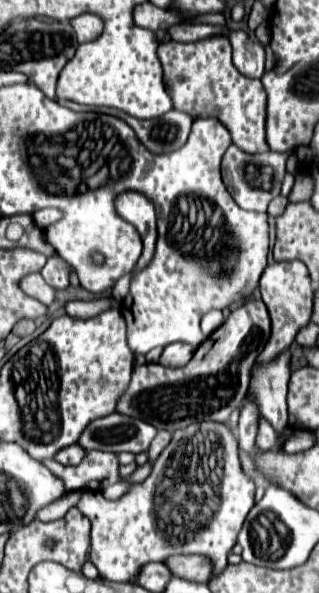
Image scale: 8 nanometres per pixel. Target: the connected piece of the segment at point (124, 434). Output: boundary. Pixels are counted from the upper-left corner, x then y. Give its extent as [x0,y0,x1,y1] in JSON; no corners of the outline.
[77,412,157,452]

